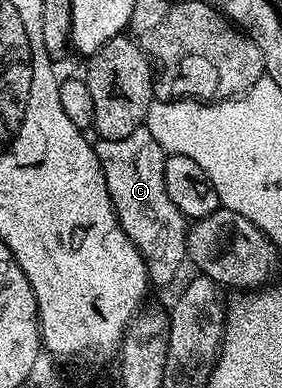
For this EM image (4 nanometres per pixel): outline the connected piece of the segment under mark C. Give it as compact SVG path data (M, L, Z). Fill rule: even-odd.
M147 126L135 129L130 136L123 137L122 140L106 141L97 139L94 144L96 155L98 156L100 167L106 178L107 191L110 192L111 202L115 206L116 215L122 224L123 231L136 247L139 254L147 264L148 274L151 283L156 287L166 286L173 282L182 264L187 261L188 222L184 214L178 211L174 202L167 195L165 184L165 160L167 154L158 140L154 139Z

